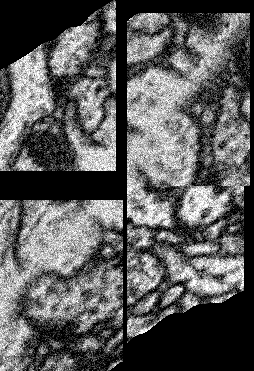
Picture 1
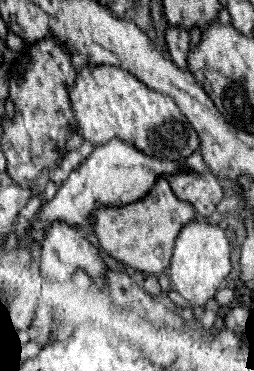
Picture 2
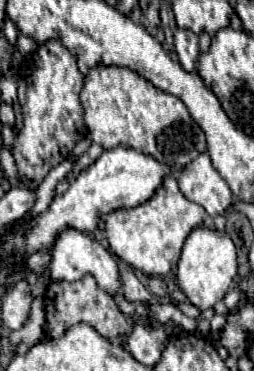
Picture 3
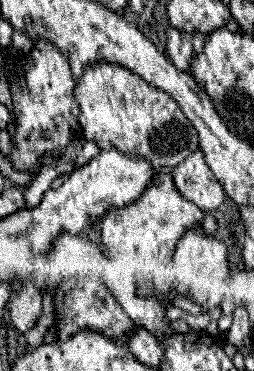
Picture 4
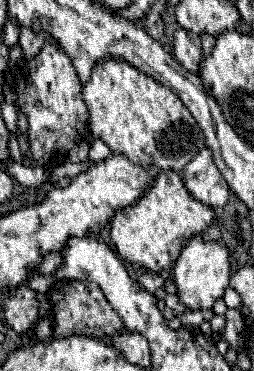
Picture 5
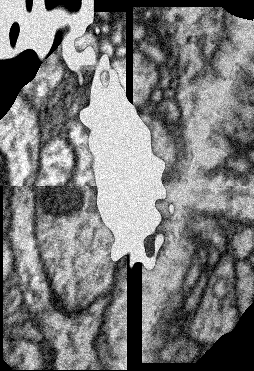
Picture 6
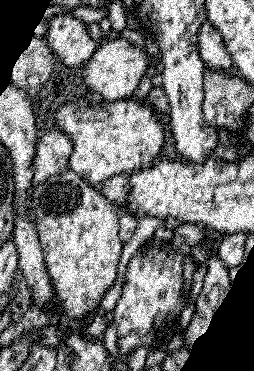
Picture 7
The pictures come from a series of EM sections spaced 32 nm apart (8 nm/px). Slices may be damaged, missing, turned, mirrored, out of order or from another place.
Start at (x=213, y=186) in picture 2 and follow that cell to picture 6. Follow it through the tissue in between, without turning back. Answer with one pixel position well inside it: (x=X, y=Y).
(x=57, y=163)

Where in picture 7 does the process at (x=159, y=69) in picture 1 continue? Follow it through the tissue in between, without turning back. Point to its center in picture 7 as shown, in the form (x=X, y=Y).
(x=112, y=72)

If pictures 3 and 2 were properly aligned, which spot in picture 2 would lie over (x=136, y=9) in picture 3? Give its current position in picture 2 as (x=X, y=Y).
(x=128, y=6)

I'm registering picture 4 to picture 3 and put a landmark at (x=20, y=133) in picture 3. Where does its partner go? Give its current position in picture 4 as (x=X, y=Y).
(x=13, y=132)

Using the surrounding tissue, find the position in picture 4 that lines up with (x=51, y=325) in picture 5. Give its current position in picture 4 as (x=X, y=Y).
(x=58, y=326)

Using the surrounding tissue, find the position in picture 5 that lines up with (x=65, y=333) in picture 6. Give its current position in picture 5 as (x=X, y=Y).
(x=94, y=33)

